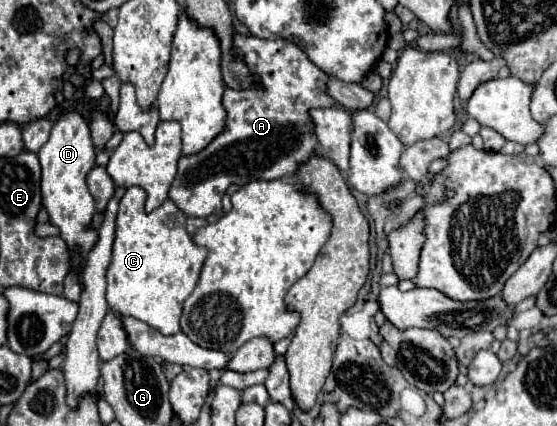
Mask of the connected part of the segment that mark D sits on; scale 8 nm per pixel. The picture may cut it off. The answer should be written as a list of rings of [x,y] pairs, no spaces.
[[[77,110],[65,112],[51,130],[49,142],[37,152],[43,176],[41,176],[41,192],[43,192],[43,206],[51,216],[51,224],[59,226],[61,238],[73,250],[73,246],[81,246],[81,256],[85,258],[87,250],[93,248],[97,242],[97,232],[87,230],[93,212],[95,200],[87,188],[87,174],[95,166],[95,146],[91,140],[91,128],[83,114]]]

